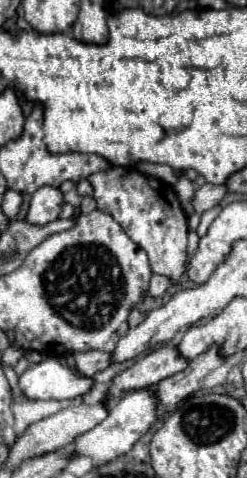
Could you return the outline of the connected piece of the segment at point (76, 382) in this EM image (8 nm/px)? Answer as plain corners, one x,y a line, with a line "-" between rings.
48,357
20,375
20,389
30,399
78,399
88,393
92,379
64,367
58,357

